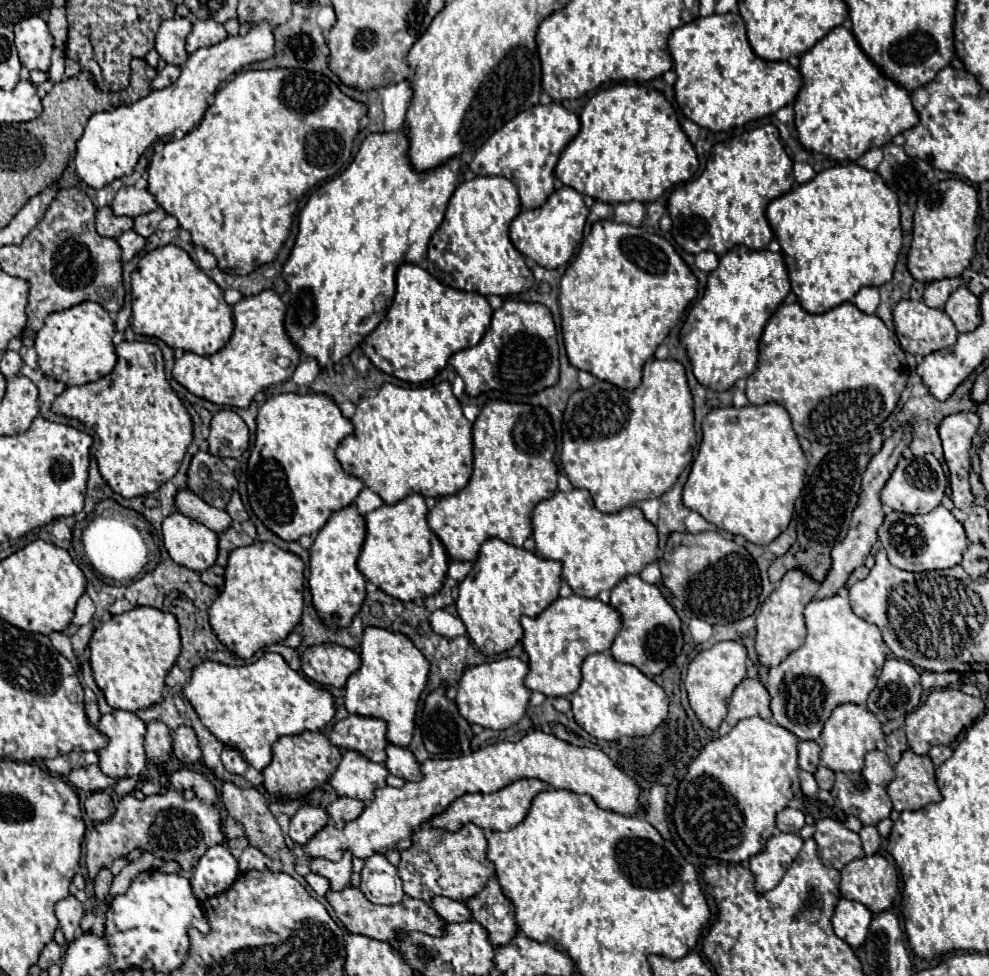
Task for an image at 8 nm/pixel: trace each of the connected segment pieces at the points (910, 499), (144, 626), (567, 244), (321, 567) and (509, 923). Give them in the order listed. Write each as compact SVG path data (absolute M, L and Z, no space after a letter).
M924 455L924 457L912 457L906 459L902 457L898 467L894 469L892 477L882 489L882 503L888 505L894 511L902 513L930 513L934 507L940 505L946 489L946 477L942 473L942 467L934 455Z
M134 607L122 615L112 615L90 639L90 665L98 687L114 709L146 709L164 693L166 675L180 655L178 621L172 613L154 607Z
M560 187L548 197L542 207L524 209L516 215L516 219L510 223L510 239L522 255L532 257L538 265L546 269L554 269L566 265L576 253L578 245L582 243L582 229L586 217L588 207L584 205L584 197L572 187Z
M344 507L334 511L328 523L318 531L310 547L310 591L314 607L320 619L330 627L346 627L352 623L352 617L360 611L360 605L366 597L366 579L356 567L362 543L366 539L366 523L358 513L358 507Z
M490 879L478 895L466 901L466 905L472 911L472 919L488 929L494 945L506 945L518 933L513 905L502 893L498 879Z

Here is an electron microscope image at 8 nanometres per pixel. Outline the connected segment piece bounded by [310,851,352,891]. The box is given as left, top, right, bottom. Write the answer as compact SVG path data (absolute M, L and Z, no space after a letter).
M346 851L338 861L328 861L328 859L312 859L310 863L312 873L318 873L330 881L330 887L334 891L342 891L344 887L350 885L350 875L352 875L352 853Z

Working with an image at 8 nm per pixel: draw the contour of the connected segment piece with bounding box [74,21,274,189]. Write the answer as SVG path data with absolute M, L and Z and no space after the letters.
M260 21L244 37L240 35L228 37L218 45L204 47L192 53L182 67L182 75L170 87L162 91L150 91L150 95L132 105L122 105L116 107L114 111L94 113L88 119L84 135L78 141L74 157L76 177L86 185L90 185L92 189L100 189L112 183L114 179L132 175L132 171L136 169L136 161L156 139L172 135L176 129L188 133L200 123L208 99L230 75L238 73L240 67L244 65L270 59L272 55L274 55L272 27L266 21Z

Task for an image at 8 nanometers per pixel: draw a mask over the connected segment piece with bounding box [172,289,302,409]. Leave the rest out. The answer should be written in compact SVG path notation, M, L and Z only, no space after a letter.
M266 289L260 295L244 297L234 305L234 333L230 341L218 353L206 357L184 351L172 369L174 379L202 399L246 409L258 391L290 379L302 359L300 351L296 351L296 345L284 331L284 313L286 305L272 289Z

